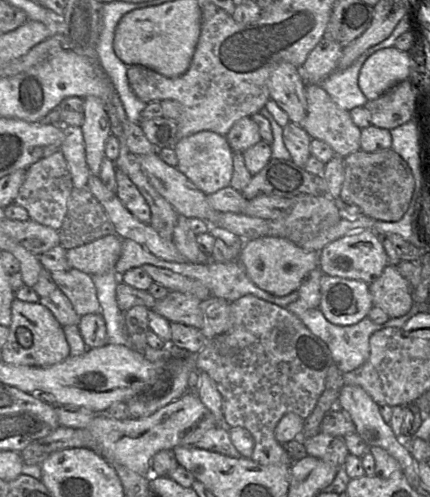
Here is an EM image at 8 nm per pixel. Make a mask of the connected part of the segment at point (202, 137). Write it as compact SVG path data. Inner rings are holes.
M200 131L178 139L173 146L180 170L206 195L230 185L233 173L233 152L225 136L212 131Z

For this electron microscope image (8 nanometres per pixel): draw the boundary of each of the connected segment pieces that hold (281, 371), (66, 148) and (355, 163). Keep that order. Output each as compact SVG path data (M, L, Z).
M247 294L231 302L233 324L227 330L228 343L234 355L222 355L210 340L197 353L197 370L205 372L214 381L222 397L224 425L227 428L242 427L254 438L251 460L261 465L292 465L283 446L275 438L275 428L287 413L307 419L313 412L325 388L328 369L334 364L326 343L312 334L304 323L284 307Z
M65 127L65 140L60 147L72 177L73 187L85 189L90 176L86 162L85 145L81 128Z
M391 148L380 152L358 150L344 158L341 202L360 207L363 214L373 219L399 221L409 207L414 188L414 177L409 165Z

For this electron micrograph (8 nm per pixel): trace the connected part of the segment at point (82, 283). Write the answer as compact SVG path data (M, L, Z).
M77 269L51 273L56 286L69 299L79 317L86 314L101 314L96 287L92 276Z

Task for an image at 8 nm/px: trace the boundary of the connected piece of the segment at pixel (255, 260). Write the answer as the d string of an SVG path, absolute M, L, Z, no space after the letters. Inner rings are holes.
M272 236L244 241L238 260L256 286L278 297L297 291L305 276L319 268L319 252L305 250L286 238Z

